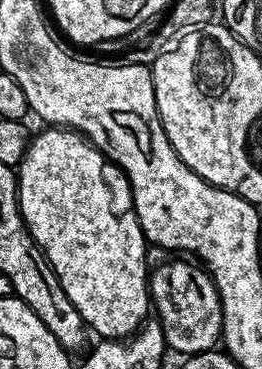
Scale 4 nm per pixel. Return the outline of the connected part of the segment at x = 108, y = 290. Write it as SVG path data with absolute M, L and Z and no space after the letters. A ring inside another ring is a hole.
M45 128L42 134L34 133L16 172L17 203L25 227L86 327L101 340L124 340L136 334L151 314L151 270L147 265L145 234L133 210L133 189L125 173L85 135L68 128Z

